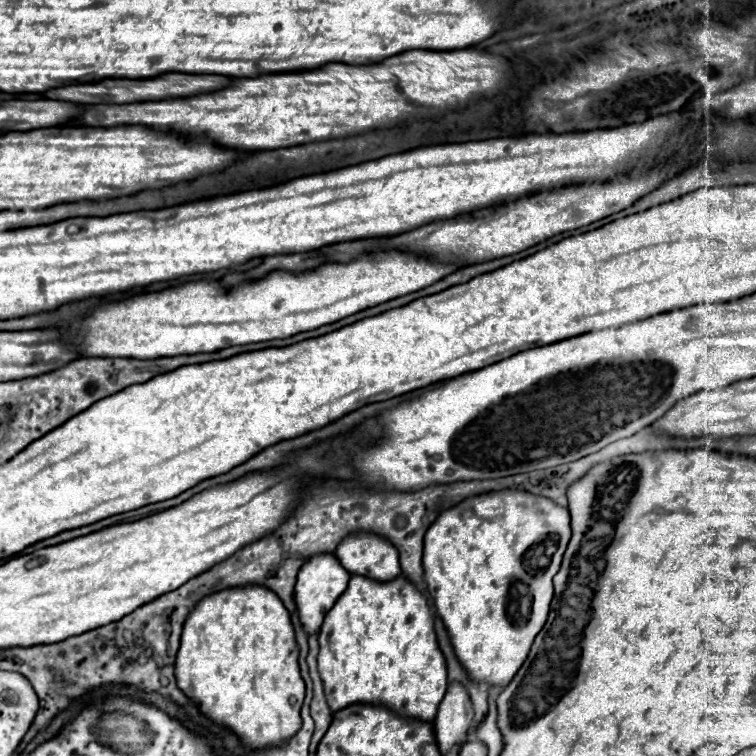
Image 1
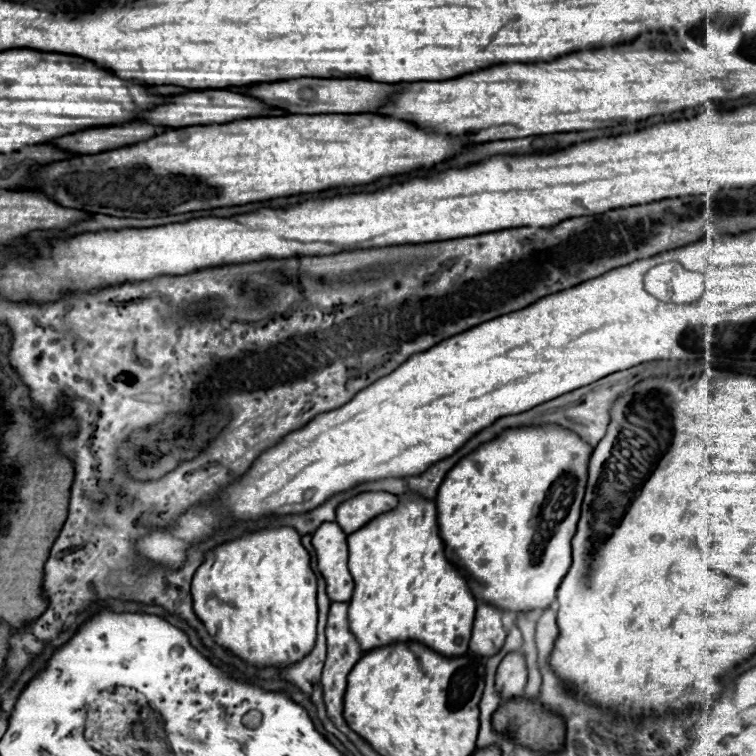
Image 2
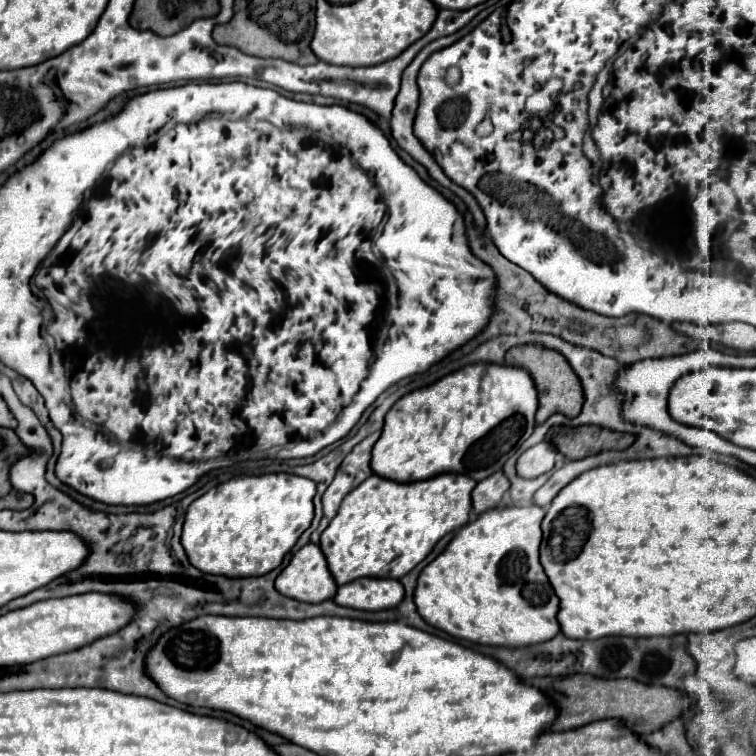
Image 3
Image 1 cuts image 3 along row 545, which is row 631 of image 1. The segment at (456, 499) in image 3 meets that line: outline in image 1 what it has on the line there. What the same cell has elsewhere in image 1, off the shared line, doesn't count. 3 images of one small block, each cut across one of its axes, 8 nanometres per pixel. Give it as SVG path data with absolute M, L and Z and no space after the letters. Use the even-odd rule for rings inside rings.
M350 574L348 588L328 610L320 626L318 638L320 642L318 670L332 712L356 702L366 702L388 706L402 716L416 718L422 722L430 722L436 716L438 704L442 702L444 692L448 688L448 670L446 660L438 648L432 614L434 606L430 604L432 598L420 592L416 584L412 584L404 576L398 576L388 582L378 582L360 574Z

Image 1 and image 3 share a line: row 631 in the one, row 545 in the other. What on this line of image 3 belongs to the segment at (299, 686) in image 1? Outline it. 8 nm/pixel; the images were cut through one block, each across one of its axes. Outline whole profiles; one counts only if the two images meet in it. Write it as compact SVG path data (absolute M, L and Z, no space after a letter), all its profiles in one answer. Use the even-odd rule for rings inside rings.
M286 472L230 478L188 506L182 546L190 562L202 572L228 574L230 578L262 576L280 566L282 558L310 526L314 494L314 482Z

